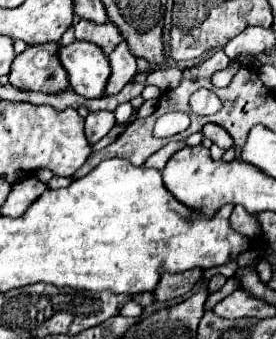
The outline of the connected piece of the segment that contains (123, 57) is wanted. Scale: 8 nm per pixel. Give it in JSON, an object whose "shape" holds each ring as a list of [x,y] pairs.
{"shape":[[[120,43],[116,47],[116,51],[112,51],[108,55],[110,59],[110,67],[112,67],[112,75],[108,79],[106,85],[106,95],[110,93],[118,93],[126,83],[130,83],[136,75],[136,59],[128,49],[128,43]]]}

